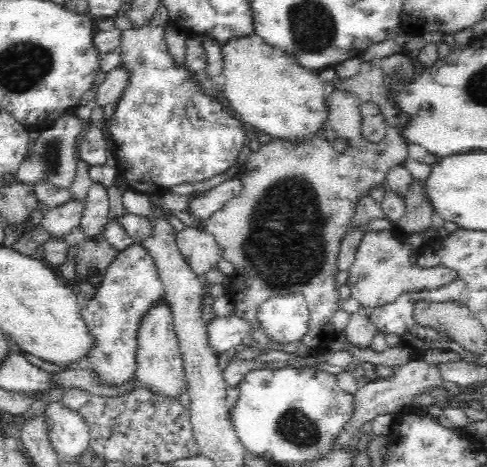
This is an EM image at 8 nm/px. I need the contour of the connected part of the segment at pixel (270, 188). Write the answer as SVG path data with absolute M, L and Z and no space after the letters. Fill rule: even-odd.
M406 53L391 54L386 58L376 58L370 62L363 61L360 70L345 79L338 79L334 90L327 97L325 103L327 118L322 126L301 141L284 138L273 138L252 152L244 164L246 170L238 175L242 181L242 192L238 196L227 200L206 220L195 223L206 232L215 236L221 251L221 258L231 262L234 266L232 280L226 294L230 295L236 308L235 316L250 325L252 344L250 348L256 350L256 330L254 318L256 310L269 298L300 293L308 305L309 322L307 334L297 342L285 344L271 344L271 348L280 350L292 356L312 356L328 349L333 337L337 336L331 322L332 317L340 308L342 302L336 284L338 256L341 242L353 221L355 208L360 195L368 193L377 184L385 182L388 173L405 162L408 156L408 142L402 135L408 118L402 114L394 101L386 97L386 86L389 76L394 71L402 71L402 75L409 79L415 71L415 61ZM374 103L385 120L385 137L379 143L368 142L360 132L361 104Z

